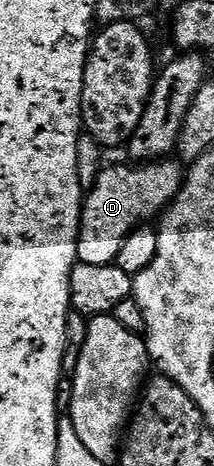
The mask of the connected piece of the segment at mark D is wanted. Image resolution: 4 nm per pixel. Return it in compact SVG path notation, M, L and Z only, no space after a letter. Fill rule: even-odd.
M156 161L136 167L104 166L100 170L95 184L86 192L82 202L78 262L85 265L114 264L125 237L129 237L129 233L144 221L154 220L166 208L181 186L180 164L169 162Z

